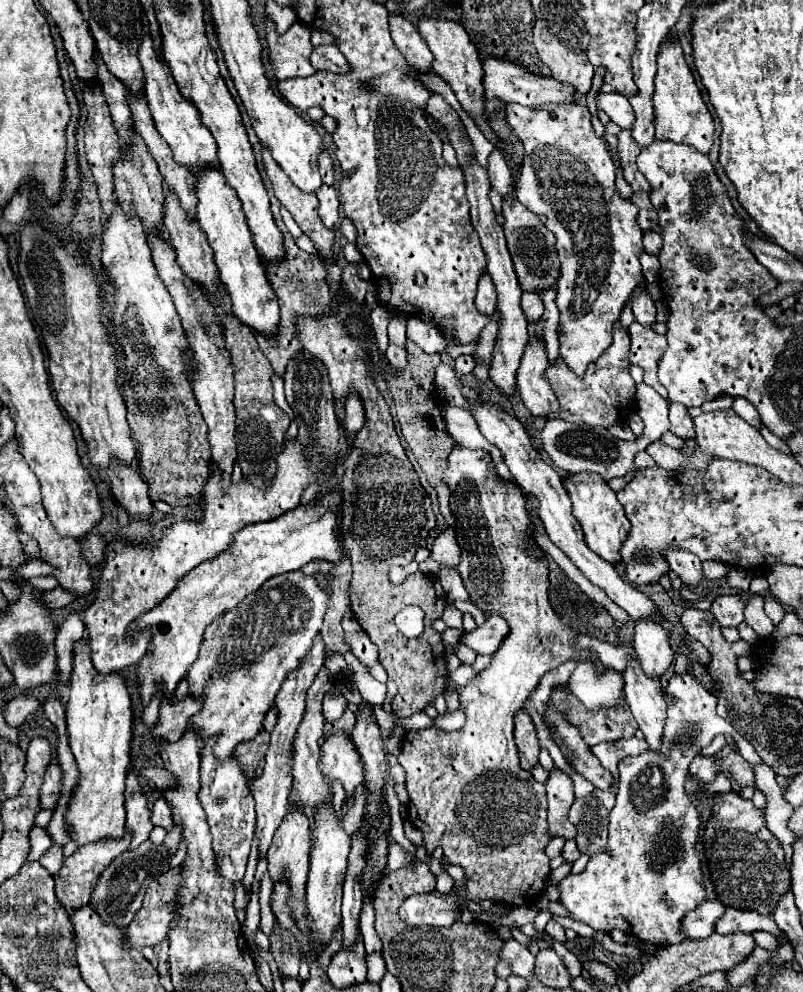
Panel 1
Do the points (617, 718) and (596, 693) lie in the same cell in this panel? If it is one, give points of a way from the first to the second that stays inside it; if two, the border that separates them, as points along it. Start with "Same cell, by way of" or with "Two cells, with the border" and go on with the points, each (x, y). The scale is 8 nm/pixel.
Two cells, with the border (572, 694), (577, 696), (577, 699), (589, 711), (627, 706)

